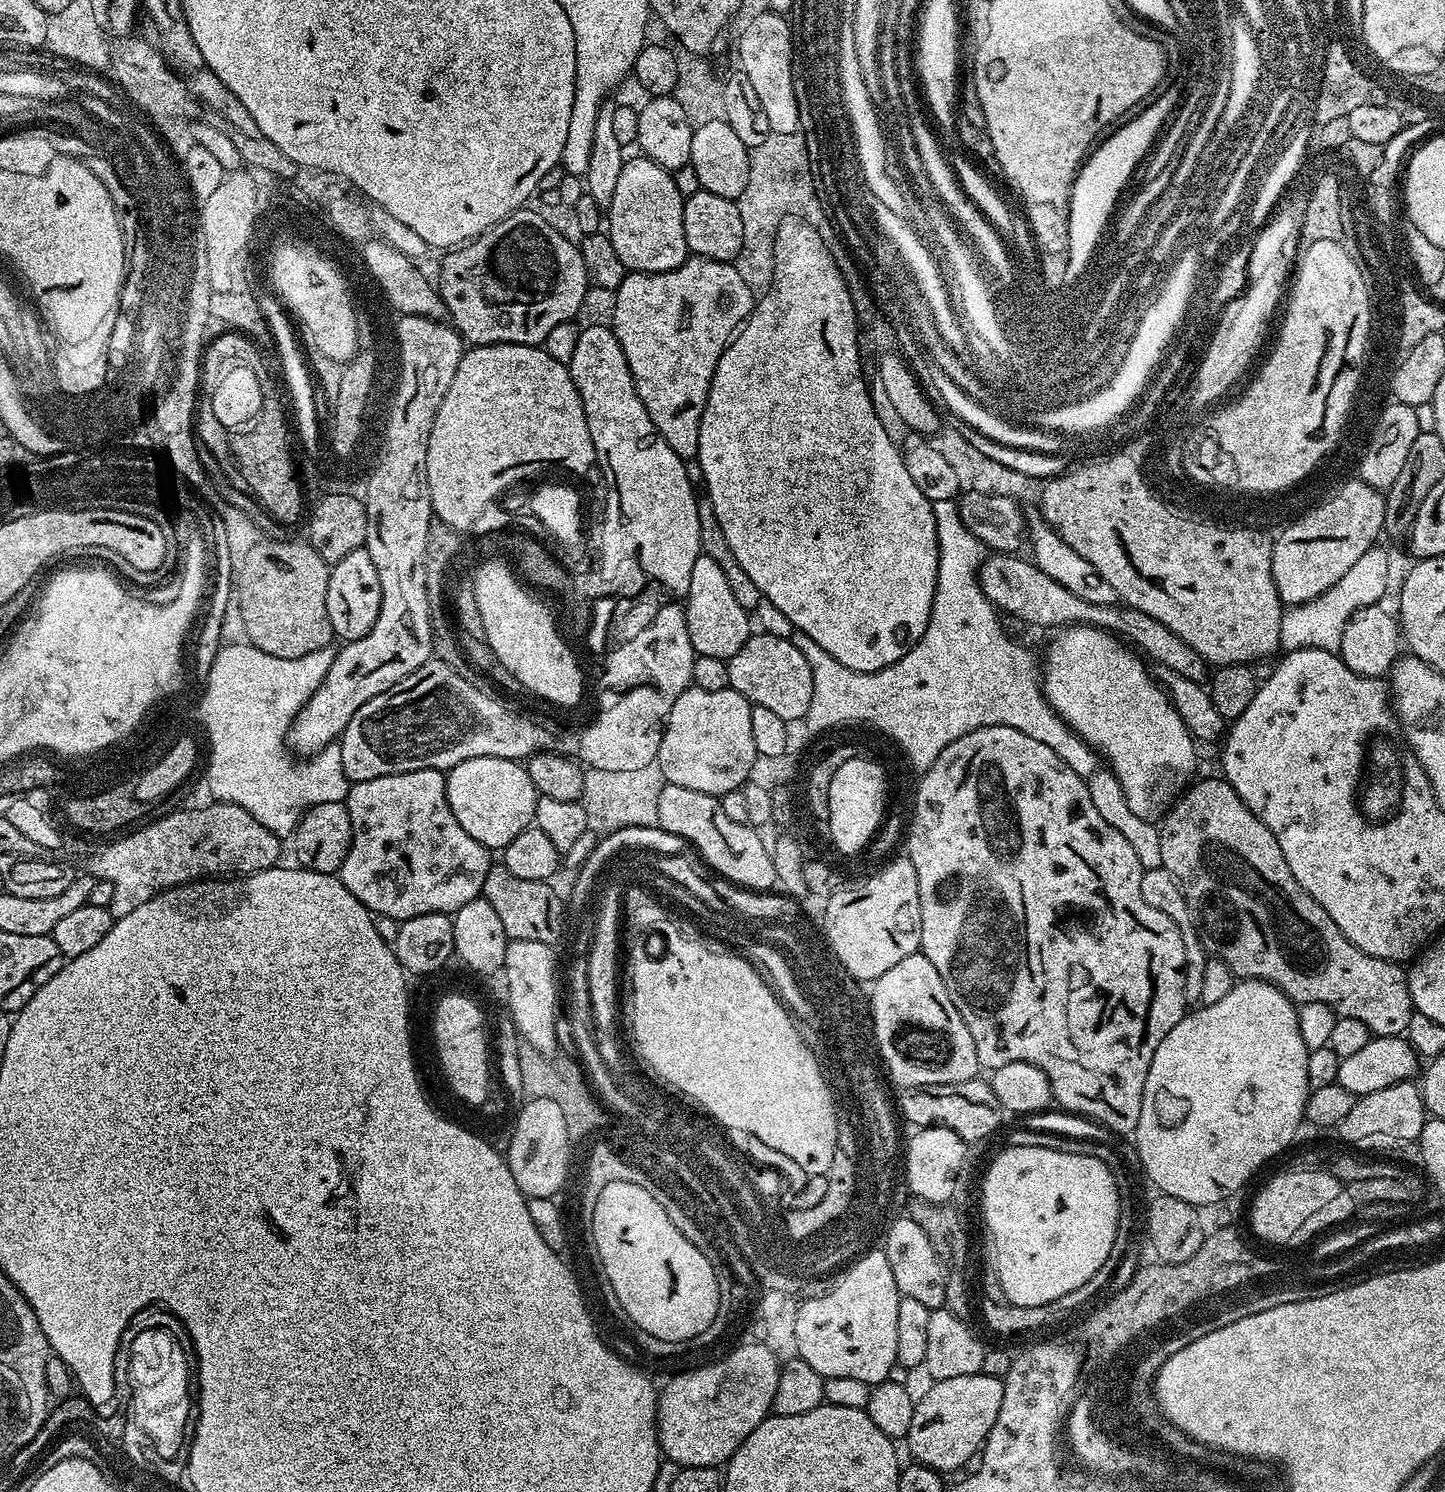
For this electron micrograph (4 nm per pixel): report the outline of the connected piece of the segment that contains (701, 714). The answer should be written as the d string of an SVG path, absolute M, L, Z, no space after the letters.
M732 688L726 690L685 689L674 702L662 725L662 742L656 755L667 783L686 786L717 798L743 789L752 767L758 763L754 733L750 731L752 705Z

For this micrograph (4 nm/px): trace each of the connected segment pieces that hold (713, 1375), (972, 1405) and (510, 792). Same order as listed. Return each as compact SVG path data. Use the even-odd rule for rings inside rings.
M751 1348L743 1356L735 1356L729 1361L725 1360L722 1364L717 1364L717 1367L717 1371L714 1371L713 1367L704 1368L704 1372L696 1372L692 1376L688 1375L685 1370L681 1371L665 1388L659 1389L656 1401L656 1433L660 1439L660 1451L667 1459L669 1456L680 1468L716 1468L727 1465L734 1450L738 1450L738 1446L742 1446L742 1442L746 1442L748 1435L772 1412L772 1403L774 1402L774 1394L778 1390L778 1382L776 1381L775 1360L772 1360L772 1356L769 1356L768 1352L762 1348Z
M978 1371L962 1378L946 1378L929 1383L924 1397L916 1400L914 1418L906 1437L911 1459L941 1474L956 1472L968 1459L975 1457L984 1447L990 1426L1002 1410L1004 1381L985 1376Z
M496 757L470 758L454 766L446 779L450 810L454 810L458 826L482 847L502 850L514 842L522 830L533 827L538 793L523 763Z

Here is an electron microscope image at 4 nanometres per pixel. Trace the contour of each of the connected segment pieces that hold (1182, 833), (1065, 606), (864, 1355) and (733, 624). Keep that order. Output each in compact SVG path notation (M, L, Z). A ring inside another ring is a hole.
M1223 778L1198 780L1169 808L1168 815L1159 821L1158 829L1162 852L1161 868L1170 870L1174 878L1178 878L1178 886L1186 898L1186 906L1190 906L1190 914L1196 923L1205 953L1226 962L1226 966L1230 966L1233 976L1237 978L1265 980L1266 983L1281 988L1297 1006L1306 1002L1326 1002L1326 1006L1336 1011L1337 1017L1358 1018L1358 1022L1366 1022L1373 1036L1404 1036L1414 1011L1407 971L1395 960L1374 958L1358 950L1358 946L1354 946L1354 942L1350 942L1346 934L1342 934L1342 930L1334 926L1334 918L1330 918L1330 914L1326 914L1326 910L1322 910L1322 906L1318 906L1318 902L1314 902L1314 898L1310 898L1310 894L1302 890L1302 886L1298 886L1298 878L1290 874L1290 866L1286 866L1286 858L1282 858L1282 846L1278 846L1278 838L1274 838L1274 834L1270 834L1268 827L1248 809L1246 802L1242 802L1234 786L1230 786Z
M1020 554L989 555L980 565L978 575L982 594L990 601L992 607L1005 617L1013 616L1024 624L1033 624L1036 628L1052 628L1051 630L1078 624L1109 630L1133 645L1141 644L1136 646L1139 646L1150 660L1152 658L1158 661L1161 667L1182 674L1183 678L1199 682L1209 679L1209 665L1198 654L1198 650L1186 646L1186 642L1182 642L1182 638L1178 638L1174 630L1166 630L1166 626L1162 626L1158 618L1150 618L1150 614L1142 614L1142 610L1137 608L1118 604L1094 605L1083 601L1077 594L1072 594L1049 575L1044 574L1031 559L1023 560Z
M868 1256L868 1260L858 1262L855 1270L850 1270L847 1278L842 1278L840 1288L821 1297L800 1300L796 1321L790 1334L797 1339L797 1354L820 1376L825 1378L858 1378L873 1386L888 1379L890 1366L896 1364L898 1350L898 1302L901 1295L890 1271L890 1262L883 1256Z
M701 554L694 562L684 613L690 630L690 642L693 643L697 656L729 660L748 641L750 614L745 608L738 606L738 601L730 590L730 582L726 582L726 570L722 570L722 566L714 562L714 558Z

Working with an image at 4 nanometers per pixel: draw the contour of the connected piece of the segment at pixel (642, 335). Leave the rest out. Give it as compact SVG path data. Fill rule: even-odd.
M692 256L674 270L628 272L614 291L616 305L610 327L622 346L622 354L626 354L638 398L642 398L642 406L646 406L646 414L650 414L658 434L666 438L666 446L683 461L697 459L702 414L718 358L722 358L728 341L735 337L754 307L750 286L746 286L735 263Z

